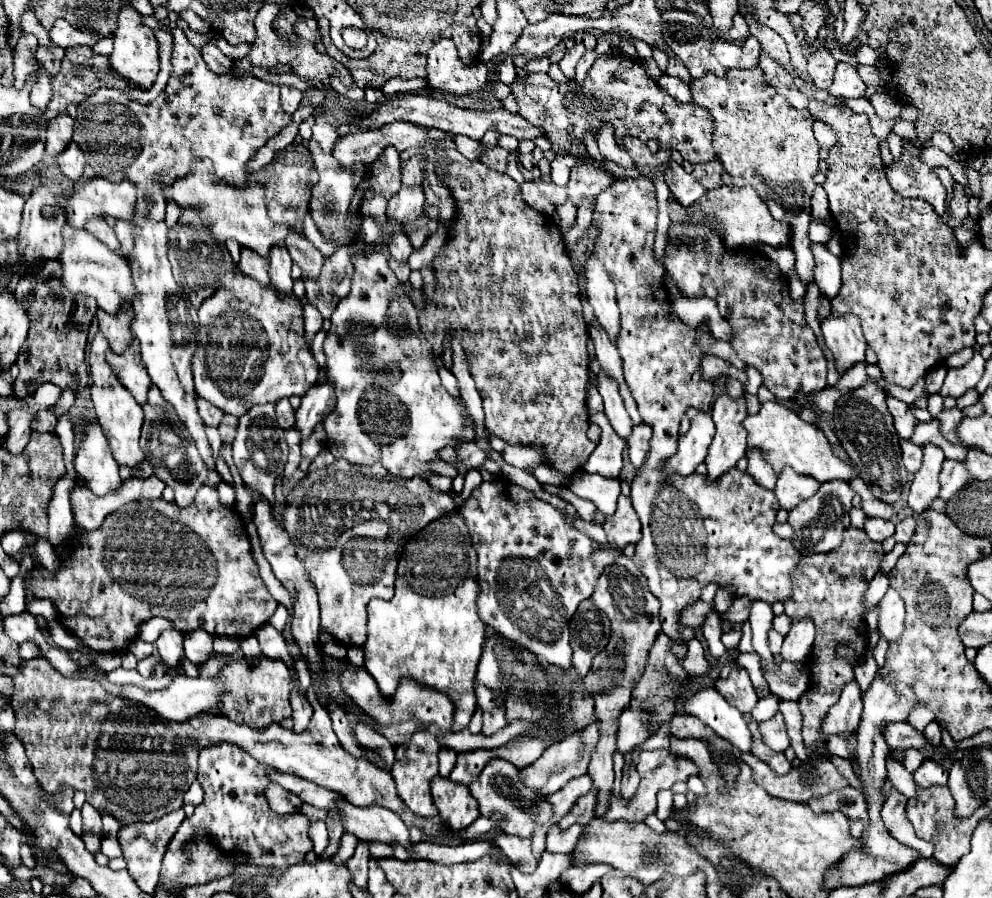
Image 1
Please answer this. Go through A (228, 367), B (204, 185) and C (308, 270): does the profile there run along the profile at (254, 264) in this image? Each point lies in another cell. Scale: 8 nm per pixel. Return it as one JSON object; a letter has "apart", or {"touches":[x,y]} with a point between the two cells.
{"A":{"touches":[252,278]},"B":{"touches":[255,251]},"C":"apart"}

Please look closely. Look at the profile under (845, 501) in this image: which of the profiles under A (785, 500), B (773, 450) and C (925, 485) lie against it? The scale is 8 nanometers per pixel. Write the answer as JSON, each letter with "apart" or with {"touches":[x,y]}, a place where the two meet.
{"A":{"touches":[806,498]},"B":{"touches":[835,479]},"C":"apart"}

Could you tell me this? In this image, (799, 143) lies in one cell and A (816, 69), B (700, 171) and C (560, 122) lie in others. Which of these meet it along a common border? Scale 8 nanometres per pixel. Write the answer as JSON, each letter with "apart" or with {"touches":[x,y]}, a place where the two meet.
{"A":"apart","B":{"touches":[721,162]},"C":{"touches":[712,125]}}

